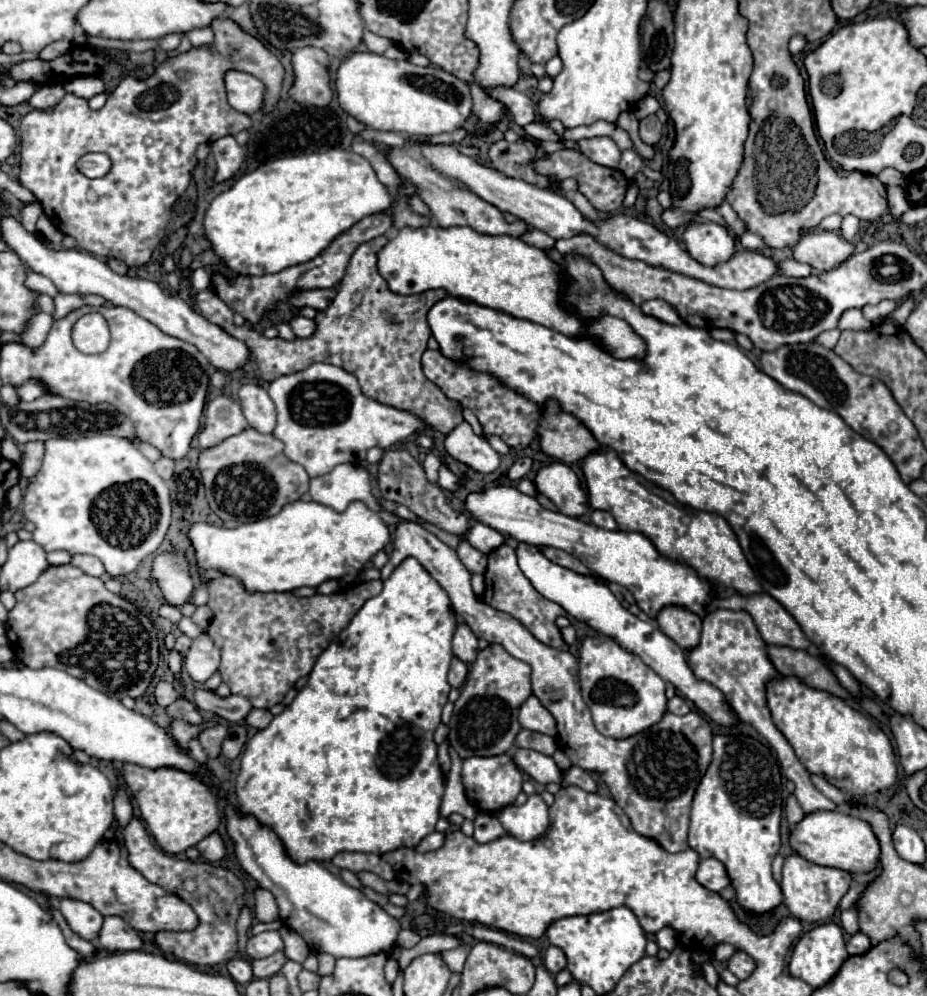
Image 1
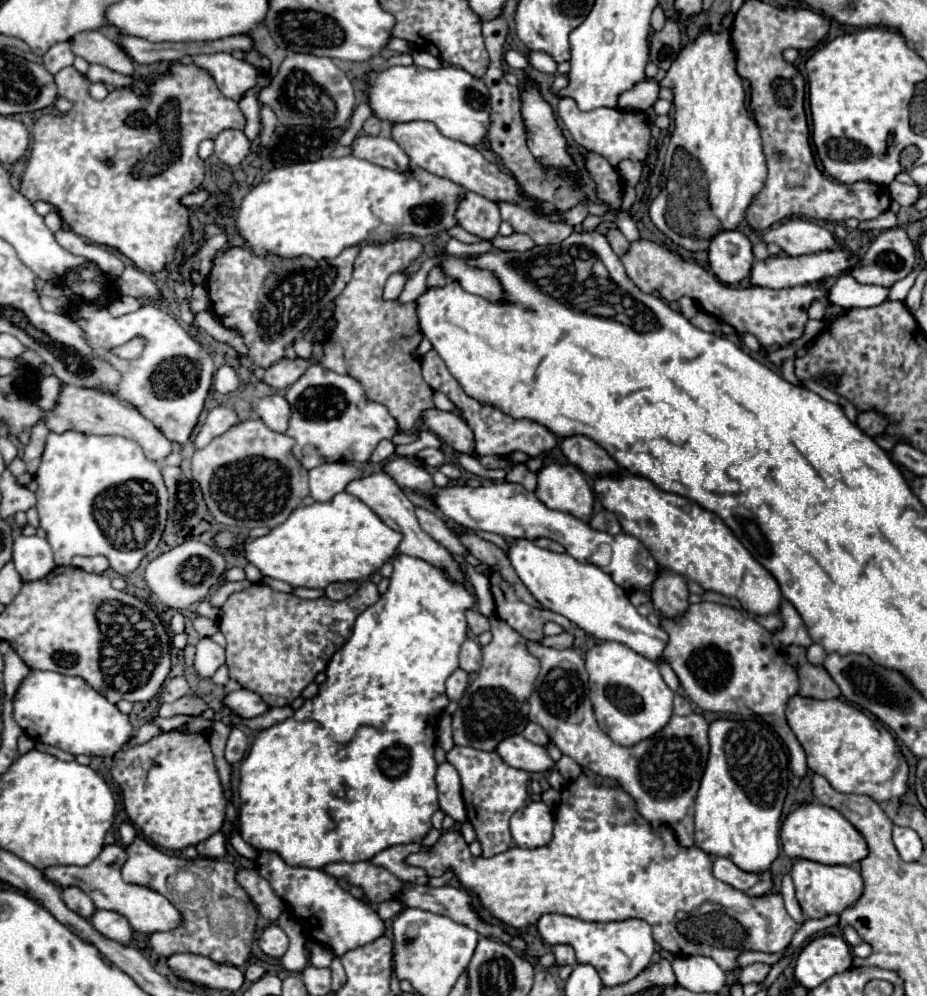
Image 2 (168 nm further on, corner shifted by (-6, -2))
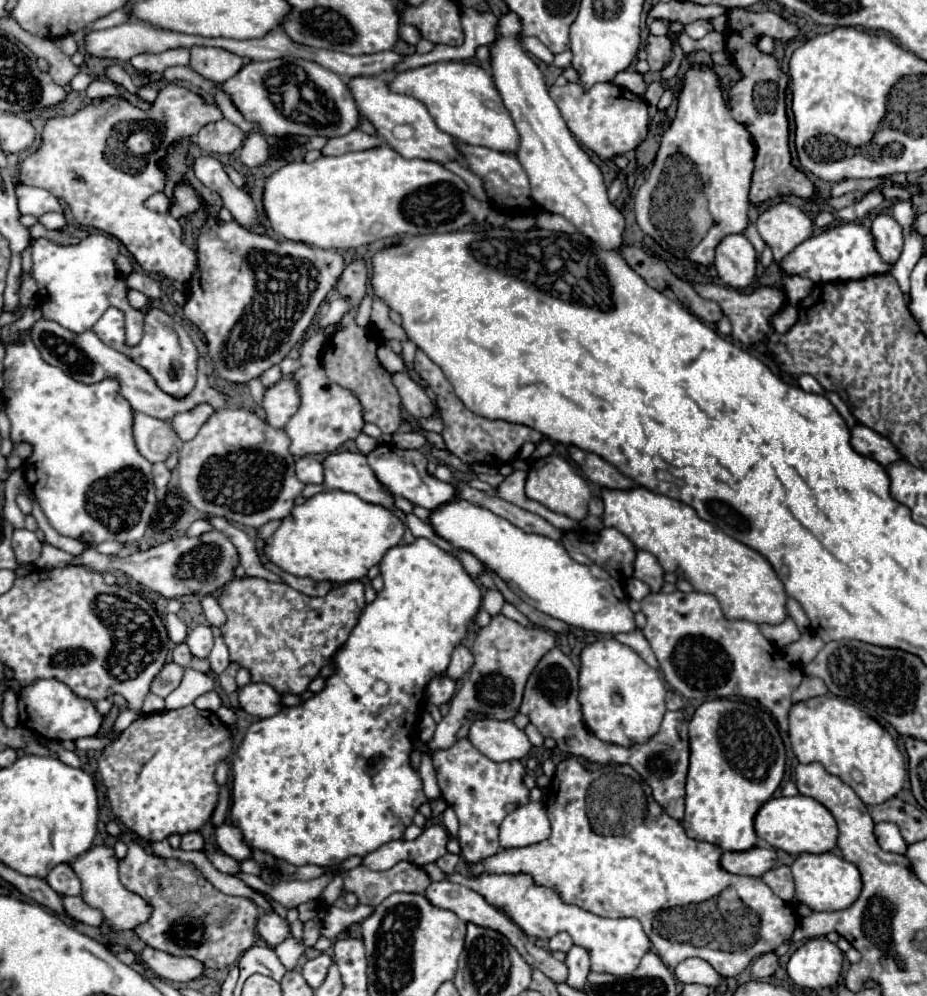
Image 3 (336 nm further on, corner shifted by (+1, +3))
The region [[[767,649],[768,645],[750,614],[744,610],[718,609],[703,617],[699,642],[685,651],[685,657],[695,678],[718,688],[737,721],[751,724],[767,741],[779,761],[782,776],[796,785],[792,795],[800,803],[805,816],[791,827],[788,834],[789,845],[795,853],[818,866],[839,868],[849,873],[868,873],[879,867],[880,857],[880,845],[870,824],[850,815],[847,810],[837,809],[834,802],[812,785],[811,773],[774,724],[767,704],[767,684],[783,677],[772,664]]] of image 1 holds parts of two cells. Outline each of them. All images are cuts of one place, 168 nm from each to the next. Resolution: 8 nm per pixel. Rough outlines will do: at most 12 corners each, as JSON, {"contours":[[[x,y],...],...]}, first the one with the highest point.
{"contours":[[[750,614],[703,617],[685,651],[796,785],[802,811],[836,810],[774,724],[767,684],[783,677]],[[816,810],[791,827],[795,853],[849,873],[879,867],[870,824]]]}

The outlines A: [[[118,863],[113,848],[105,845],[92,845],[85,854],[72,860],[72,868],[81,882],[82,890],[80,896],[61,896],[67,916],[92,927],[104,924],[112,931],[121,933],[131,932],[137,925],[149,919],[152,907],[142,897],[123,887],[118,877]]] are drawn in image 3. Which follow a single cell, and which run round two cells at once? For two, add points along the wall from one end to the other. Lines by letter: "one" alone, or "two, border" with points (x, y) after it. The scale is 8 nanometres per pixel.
A: two, border (79, 896), (102, 915), (103, 923)

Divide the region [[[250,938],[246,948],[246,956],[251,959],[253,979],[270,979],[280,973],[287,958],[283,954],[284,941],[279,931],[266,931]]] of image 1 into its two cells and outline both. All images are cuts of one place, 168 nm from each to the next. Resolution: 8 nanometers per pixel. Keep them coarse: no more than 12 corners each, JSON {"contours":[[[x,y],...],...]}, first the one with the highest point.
{"contours":[[[266,931],[250,938],[246,956],[268,958],[284,950],[279,931]],[[283,951],[251,960],[253,979],[270,979],[280,973]]]}

